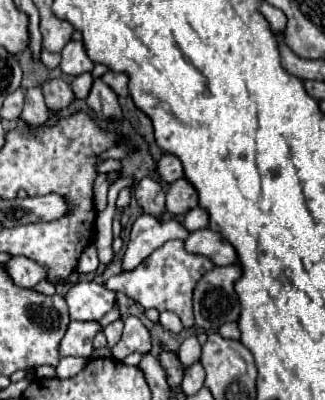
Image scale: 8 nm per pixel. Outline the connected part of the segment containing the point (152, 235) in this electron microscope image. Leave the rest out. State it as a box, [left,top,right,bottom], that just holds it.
[123,215,189,271]

